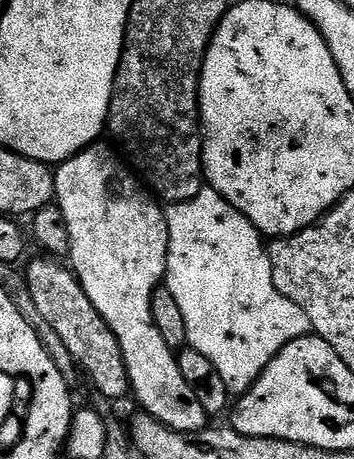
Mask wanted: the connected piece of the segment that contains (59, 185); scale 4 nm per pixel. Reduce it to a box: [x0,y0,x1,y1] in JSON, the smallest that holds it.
[55,144,210,434]

